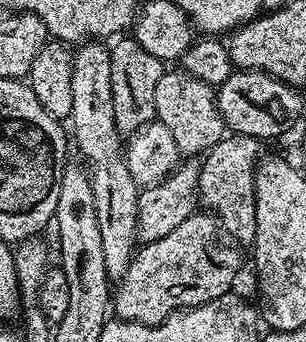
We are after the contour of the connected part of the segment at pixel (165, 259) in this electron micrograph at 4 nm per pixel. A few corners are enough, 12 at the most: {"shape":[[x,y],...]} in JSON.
{"shape":[[196,211],[146,242],[113,289],[160,325],[232,292],[243,257]]}

